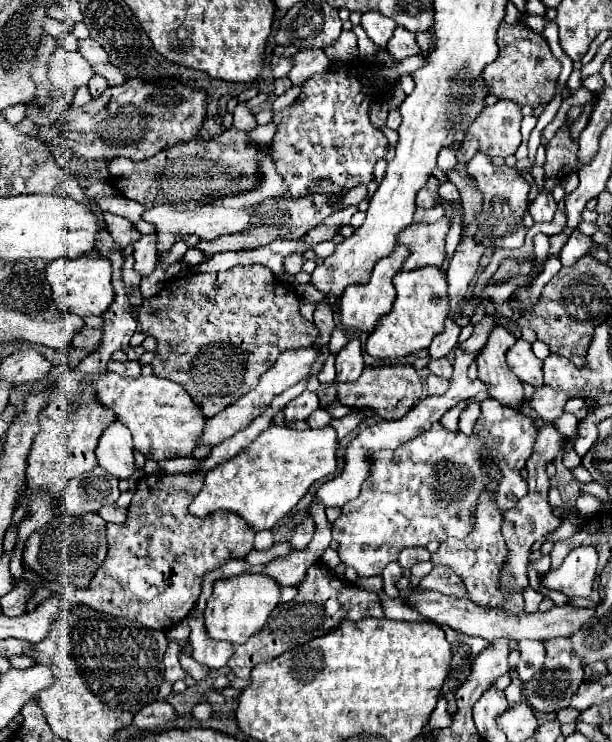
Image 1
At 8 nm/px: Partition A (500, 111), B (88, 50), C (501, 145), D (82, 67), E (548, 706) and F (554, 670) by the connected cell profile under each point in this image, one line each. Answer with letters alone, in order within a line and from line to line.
A C
B
D
E F

